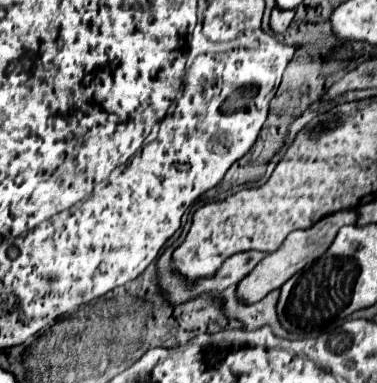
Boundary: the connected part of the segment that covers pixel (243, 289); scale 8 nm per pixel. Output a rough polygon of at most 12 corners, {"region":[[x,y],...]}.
{"region":[[352,209],[292,231],[236,287],[258,303],[296,271],[318,259],[340,227],[354,225]]}

